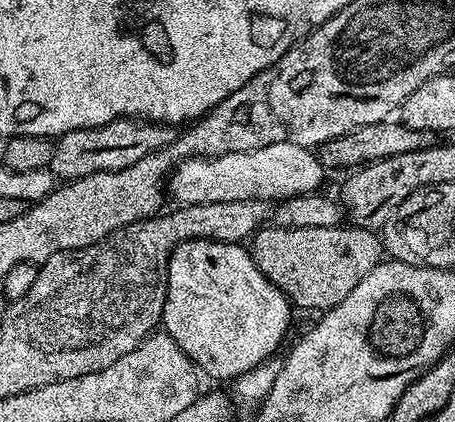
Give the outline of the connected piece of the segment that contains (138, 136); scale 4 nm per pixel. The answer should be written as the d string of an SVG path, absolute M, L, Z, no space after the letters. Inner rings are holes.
M119 118L105 126L78 128L74 132L66 132L55 143L50 169L60 180L75 180L98 172L125 170L152 150L168 146L176 139L176 135L177 131L171 125L153 124L139 118Z

